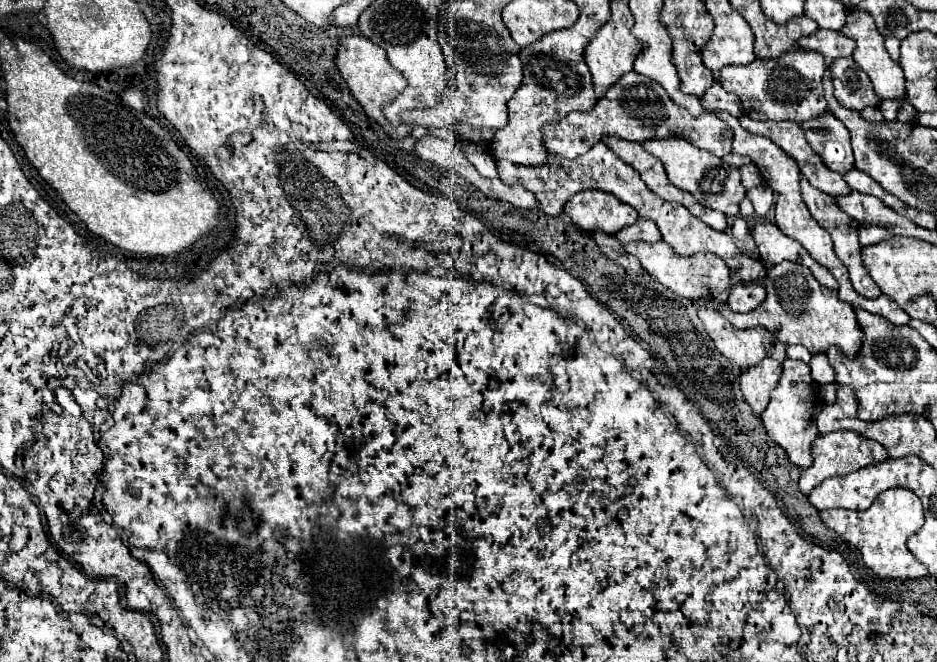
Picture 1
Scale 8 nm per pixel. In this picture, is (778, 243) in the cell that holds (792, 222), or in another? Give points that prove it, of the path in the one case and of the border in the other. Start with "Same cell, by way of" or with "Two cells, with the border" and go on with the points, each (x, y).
Two cells, with the border (774, 221), (787, 237), (796, 239), (798, 242), (801, 242), (801, 245), (805, 246), (808, 254), (816, 261), (817, 265)

